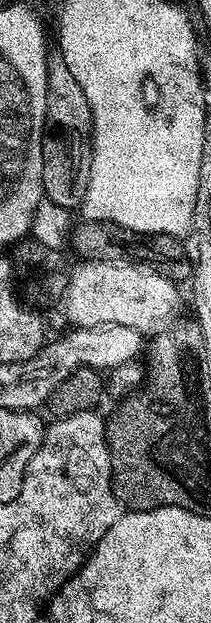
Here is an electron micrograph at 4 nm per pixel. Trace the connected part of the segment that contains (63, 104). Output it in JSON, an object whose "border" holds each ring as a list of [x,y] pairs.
{"border":[[[59,52],[49,53],[46,64],[46,116],[42,136],[44,198],[64,210],[83,207],[92,163],[92,109],[82,84],[70,72]]]}

